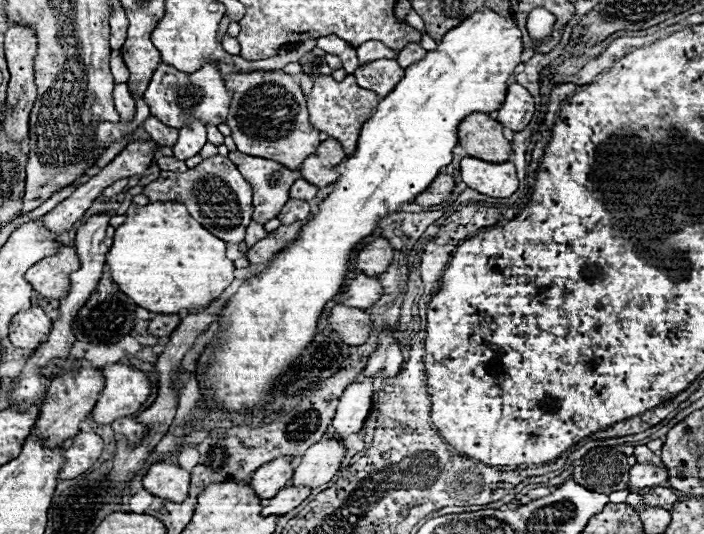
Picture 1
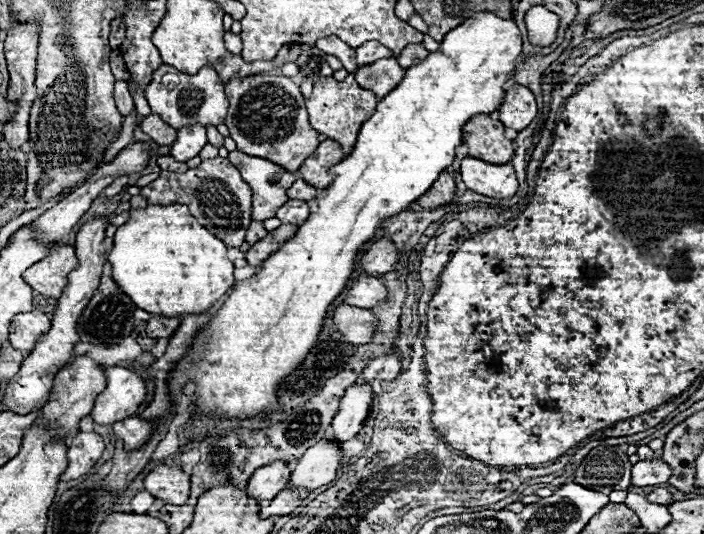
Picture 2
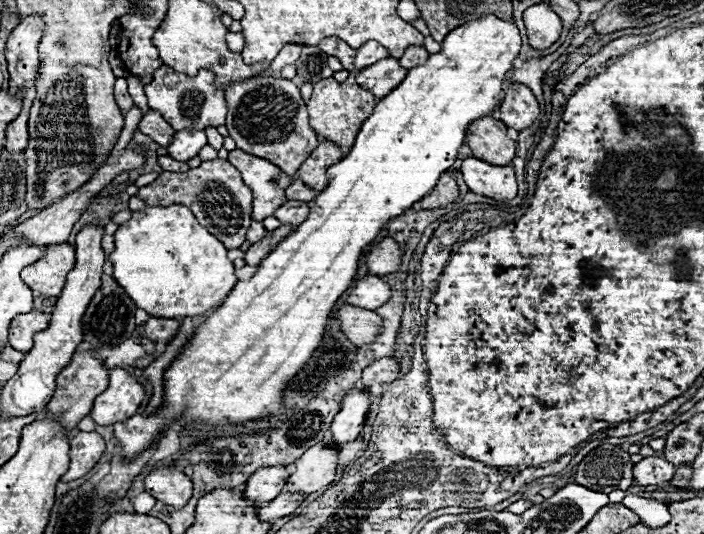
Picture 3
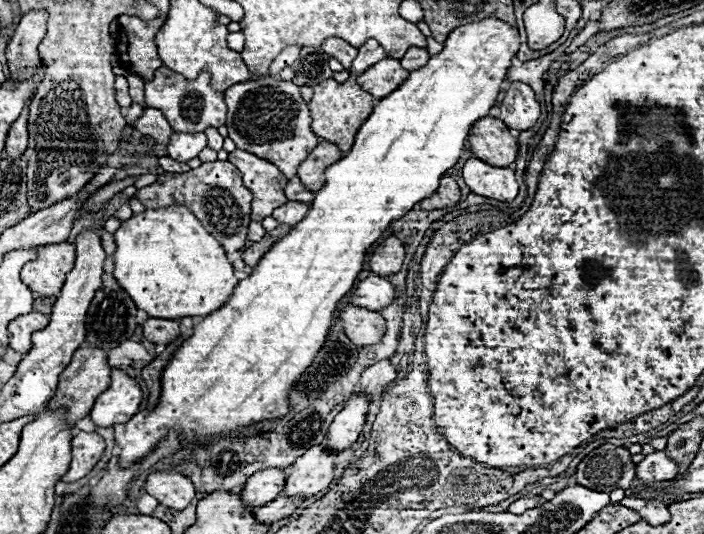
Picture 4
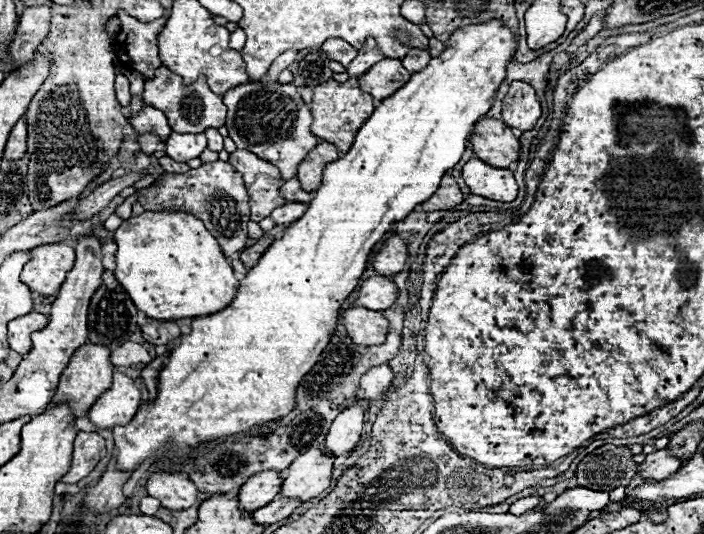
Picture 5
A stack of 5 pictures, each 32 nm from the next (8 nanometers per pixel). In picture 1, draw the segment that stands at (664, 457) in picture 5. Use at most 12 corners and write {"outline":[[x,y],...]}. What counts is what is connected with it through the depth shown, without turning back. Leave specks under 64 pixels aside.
{"outline":[[634,464],[632,488],[652,488],[670,476],[664,464]]}

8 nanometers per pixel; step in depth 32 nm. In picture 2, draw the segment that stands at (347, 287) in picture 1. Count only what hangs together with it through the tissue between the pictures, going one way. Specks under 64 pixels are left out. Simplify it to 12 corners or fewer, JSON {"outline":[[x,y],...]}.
{"outline":[[360,276],[348,288],[346,304],[368,308],[388,298],[376,276]]}

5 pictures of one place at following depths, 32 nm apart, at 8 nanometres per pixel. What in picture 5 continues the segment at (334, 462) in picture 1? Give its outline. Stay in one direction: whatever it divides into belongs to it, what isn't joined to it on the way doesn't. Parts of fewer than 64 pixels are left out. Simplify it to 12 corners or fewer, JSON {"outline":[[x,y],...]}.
{"outline":[[310,448],[290,464],[280,496],[300,502],[330,486],[334,456]]}

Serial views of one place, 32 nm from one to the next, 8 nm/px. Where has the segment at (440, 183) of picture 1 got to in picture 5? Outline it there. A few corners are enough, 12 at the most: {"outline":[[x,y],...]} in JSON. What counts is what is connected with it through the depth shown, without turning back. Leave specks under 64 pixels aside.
{"outline":[[444,176],[432,198],[422,202],[424,212],[450,210],[464,196],[452,176]]}

